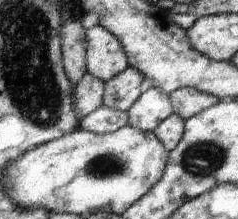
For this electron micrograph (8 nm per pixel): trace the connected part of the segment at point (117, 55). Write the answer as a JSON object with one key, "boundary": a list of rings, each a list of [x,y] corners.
{"boundary":[[[97,24],[85,33],[86,68],[93,77],[106,82],[129,67],[123,46],[107,29]]]}

